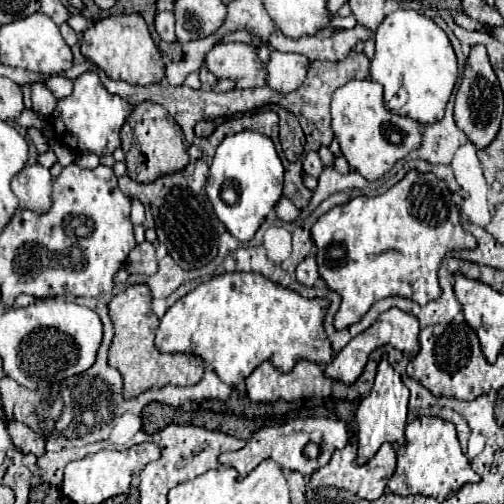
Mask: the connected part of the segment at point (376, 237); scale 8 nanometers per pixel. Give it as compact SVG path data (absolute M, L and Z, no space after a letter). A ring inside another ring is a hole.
M409 170L401 182L379 196L355 196L343 206L335 206L325 212L311 228L313 242L317 246L317 266L321 278L331 290L341 296L341 308L335 316L335 328L343 330L359 322L367 310L389 296L405 296L417 304L427 304L441 296L441 286L437 282L437 270L451 250L475 248L477 240L463 230L459 220L459 208L455 206L449 188L435 174L423 174L419 170Z

